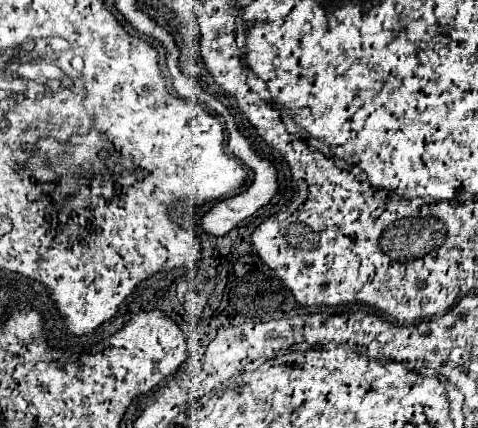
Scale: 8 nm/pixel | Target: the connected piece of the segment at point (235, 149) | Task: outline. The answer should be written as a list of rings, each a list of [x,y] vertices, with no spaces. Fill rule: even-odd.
[[[232,130],[232,132],[228,134],[228,148],[230,148],[232,154],[236,154],[236,158],[240,158],[246,166],[250,166],[250,168],[254,170],[256,178],[254,178],[254,182],[246,188],[246,192],[242,192],[242,194],[238,194],[238,196],[232,196],[232,198],[226,198],[226,200],[214,204],[214,206],[210,208],[210,212],[206,212],[206,214],[200,218],[202,230],[208,232],[208,234],[212,234],[212,236],[224,236],[224,234],[228,234],[228,232],[230,232],[232,228],[236,228],[242,220],[254,216],[262,206],[266,206],[266,204],[276,196],[276,192],[278,192],[278,176],[276,176],[274,164],[272,164],[270,160],[258,156],[258,154],[252,150],[250,142],[240,134],[240,130]]]

